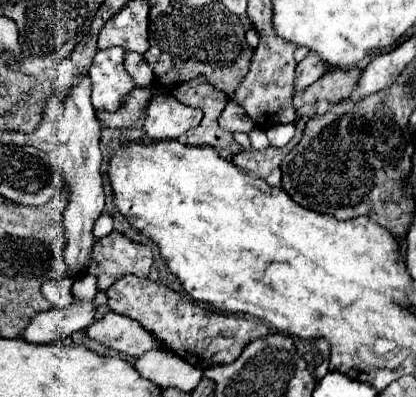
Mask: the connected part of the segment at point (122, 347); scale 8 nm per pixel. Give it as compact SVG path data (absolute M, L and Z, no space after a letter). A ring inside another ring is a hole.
M108 312L100 320L90 324L88 336L102 342L108 348L114 348L134 358L144 354L146 350L160 348L156 344L156 338L148 330L144 330L138 322L128 320L126 316L116 312Z

